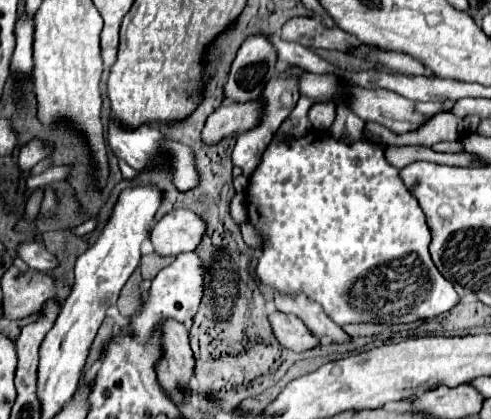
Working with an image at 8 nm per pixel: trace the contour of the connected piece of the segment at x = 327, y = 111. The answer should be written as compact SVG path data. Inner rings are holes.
M321 102L321 104L315 104L311 110L309 110L309 120L315 128L319 130L329 130L333 120L335 120L335 106L329 104L329 102Z

